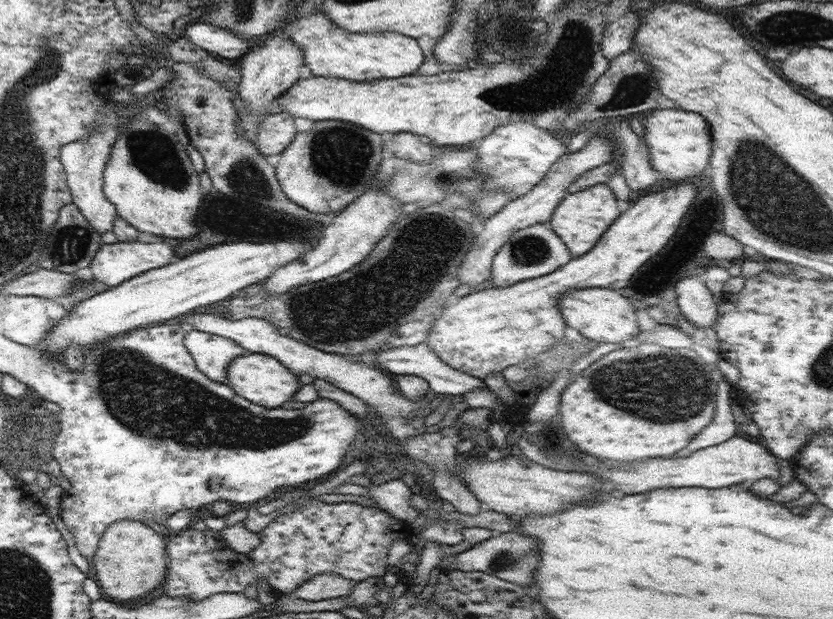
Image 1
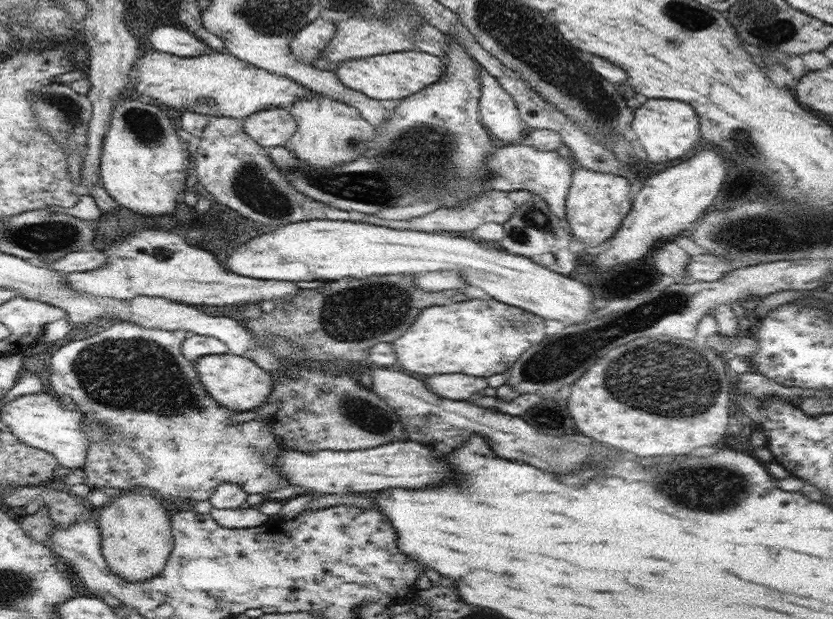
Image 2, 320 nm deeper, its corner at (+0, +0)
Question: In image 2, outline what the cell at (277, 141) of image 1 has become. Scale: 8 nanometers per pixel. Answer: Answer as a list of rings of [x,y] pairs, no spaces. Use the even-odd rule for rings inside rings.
[[[291,107],[260,110],[246,118],[243,124],[246,134],[267,151],[283,146],[297,129],[297,122],[291,114]]]

